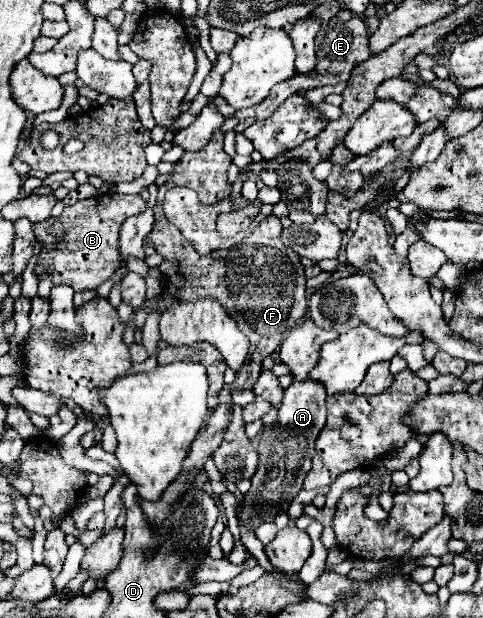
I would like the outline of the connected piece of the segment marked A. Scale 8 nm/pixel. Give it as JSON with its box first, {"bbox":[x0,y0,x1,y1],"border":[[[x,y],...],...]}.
{"bbox":[245,376,327,508],"border":[[[293,376],[293,384],[285,390],[283,402],[279,406],[279,418],[273,438],[273,424],[265,426],[259,438],[259,468],[251,478],[251,490],[245,494],[247,508],[263,506],[263,504],[289,504],[311,468],[311,456],[315,450],[315,440],[321,434],[327,422],[327,408],[325,408],[325,386],[317,384],[317,380],[297,380]]]}

